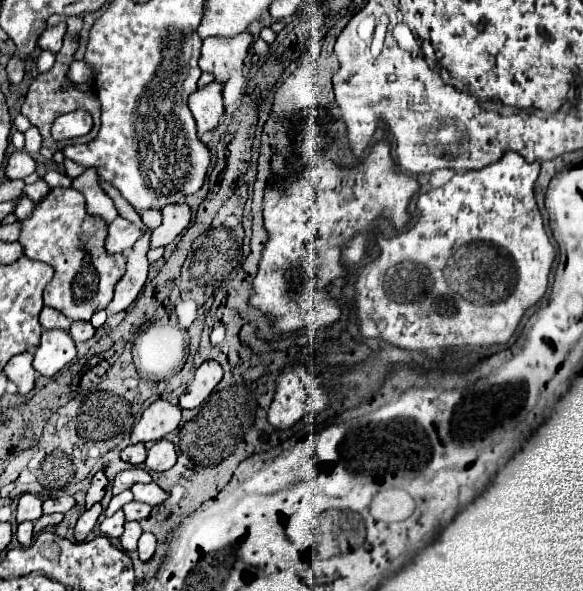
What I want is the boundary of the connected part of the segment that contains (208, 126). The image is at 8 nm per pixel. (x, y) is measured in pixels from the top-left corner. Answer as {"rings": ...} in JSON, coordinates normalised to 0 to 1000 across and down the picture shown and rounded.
{"rings":[[[370,137],[357,140],[353,147],[346,147],[326,161],[322,178],[326,178],[326,188],[336,201],[340,228],[346,232],[353,222],[364,222],[377,208],[377,198],[384,191],[381,144]]]}

